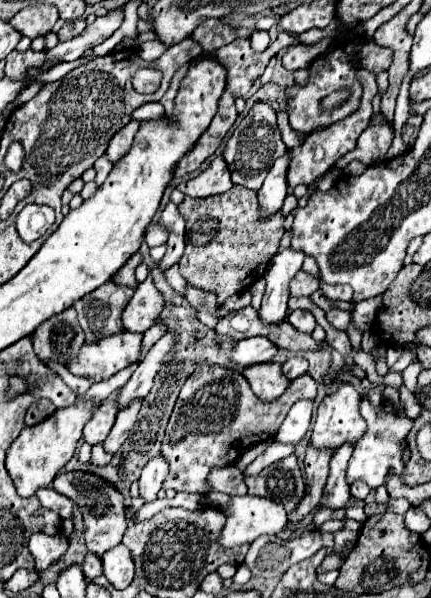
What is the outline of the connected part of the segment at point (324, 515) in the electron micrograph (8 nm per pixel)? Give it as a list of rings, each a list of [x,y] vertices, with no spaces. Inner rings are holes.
[[[345,507],[340,510],[330,510],[329,508],[318,509],[312,520],[314,528],[319,528],[324,522],[328,520],[342,520],[345,518],[345,511]]]

